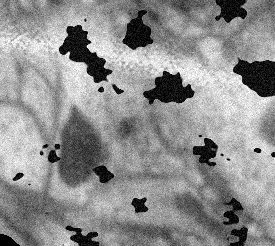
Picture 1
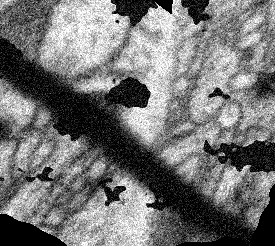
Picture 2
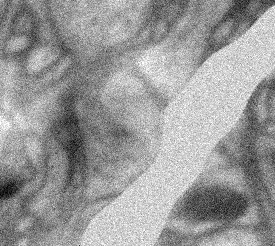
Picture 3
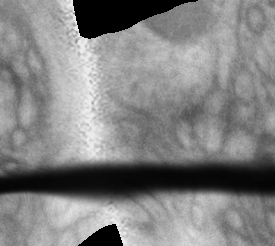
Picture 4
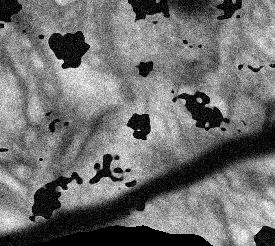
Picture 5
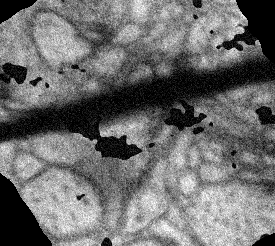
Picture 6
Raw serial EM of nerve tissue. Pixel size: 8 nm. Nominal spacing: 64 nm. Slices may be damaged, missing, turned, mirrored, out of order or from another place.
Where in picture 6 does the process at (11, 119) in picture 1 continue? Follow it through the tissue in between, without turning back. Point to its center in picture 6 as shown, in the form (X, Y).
(58, 205)

